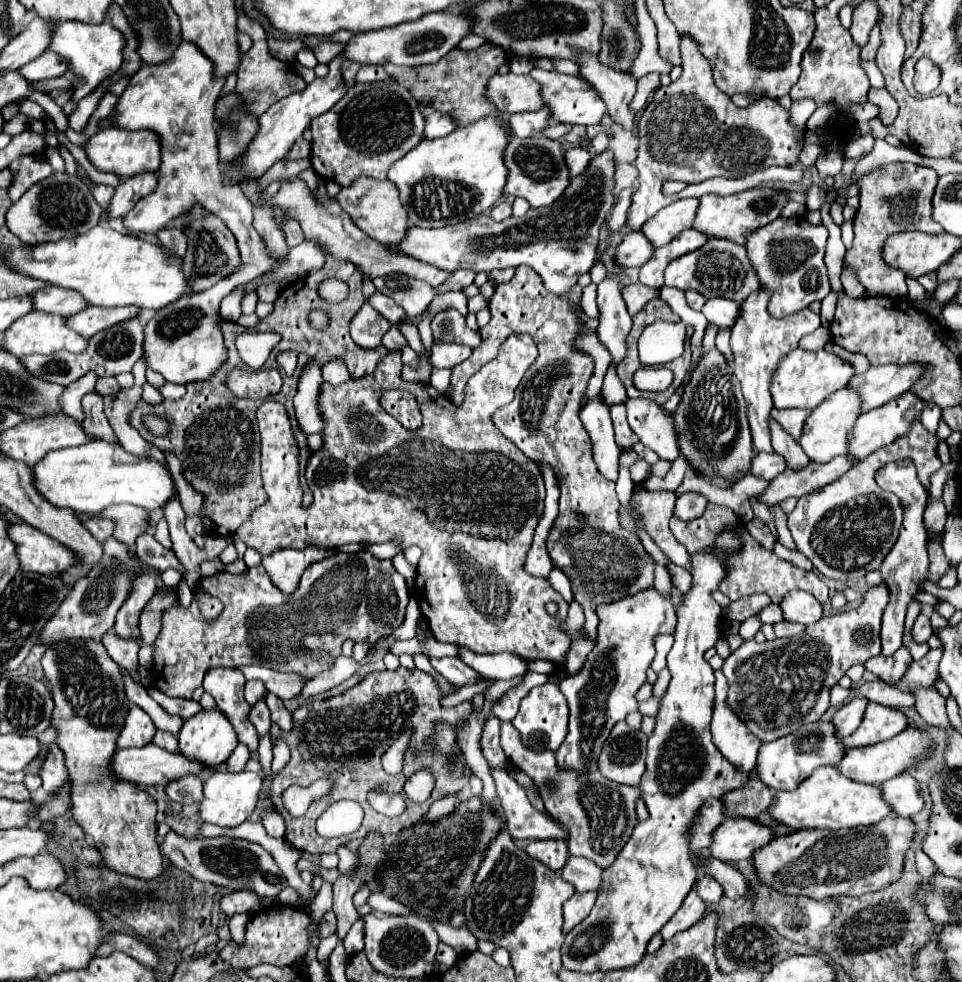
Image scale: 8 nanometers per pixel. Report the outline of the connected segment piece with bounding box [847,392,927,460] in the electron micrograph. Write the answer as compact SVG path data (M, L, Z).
M905 392L897 400L891 400L885 406L879 406L879 408L873 408L871 412L861 414L857 418L857 422L855 422L855 428L853 428L853 436L851 436L847 454L853 456L853 458L857 458L857 460L863 460L871 452L875 452L877 448L883 448L883 446L893 444L893 440L905 436L911 430L911 424L921 418L921 412L925 410L925 406L927 406L927 402L921 396L917 396L913 392Z

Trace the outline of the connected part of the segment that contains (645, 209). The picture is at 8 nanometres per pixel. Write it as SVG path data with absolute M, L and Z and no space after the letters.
M681 34L683 74L669 86L661 86L639 118L639 188L633 194L633 204L627 222L639 230L647 218L671 204L661 194L665 180L683 180L699 184L707 178L741 178L767 166L793 166L799 160L805 138L799 138L793 128L791 114L777 100L759 100L747 108L739 108L725 92L713 84L711 64L701 56L699 46L689 36Z

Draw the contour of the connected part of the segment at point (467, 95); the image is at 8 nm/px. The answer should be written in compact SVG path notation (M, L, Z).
M483 44L475 50L461 50L455 48L447 56L443 56L437 64L425 64L425 66L395 66L395 64L385 64L385 72L397 80L399 84L407 84L407 88L413 92L413 96L419 102L431 102L435 110L441 112L453 112L457 126L465 126L477 118L495 114L497 108L487 100L487 80L495 74L499 74L501 64L505 64L505 52L499 46Z

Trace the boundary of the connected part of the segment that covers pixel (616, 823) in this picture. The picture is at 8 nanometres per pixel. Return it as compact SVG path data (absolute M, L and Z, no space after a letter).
M503 722L501 724L501 748L505 752L505 756L509 758L509 762L523 770L539 788L547 788L547 792L543 792L543 802L545 802L545 808L547 812L565 824L567 832L569 832L569 840L567 840L567 846L569 846L569 854L571 856L583 856L583 858L589 858L593 860L597 866L601 868L609 868L617 854L621 852L621 848L625 846L625 842L631 838L631 832L633 828L637 826L637 814L635 814L635 802L639 800L639 786L631 788L631 786L625 786L625 784L615 784L607 778L603 778L599 772L567 772L567 768L559 768L555 764L555 754L551 750L547 752L531 752L531 748L527 748L523 742L521 742L521 736L519 732L515 730L515 726L511 722Z

